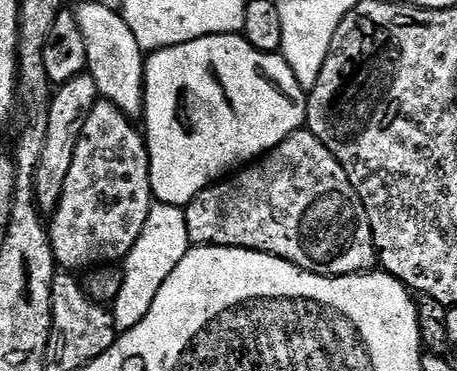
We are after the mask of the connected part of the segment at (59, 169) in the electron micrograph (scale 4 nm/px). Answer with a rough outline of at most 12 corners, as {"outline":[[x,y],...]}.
{"outline":[[89,71],[57,85],[34,197],[58,208],[76,142],[99,99]]}

